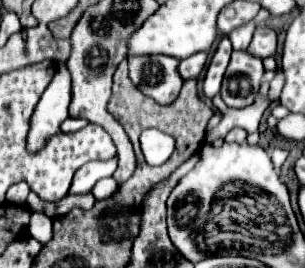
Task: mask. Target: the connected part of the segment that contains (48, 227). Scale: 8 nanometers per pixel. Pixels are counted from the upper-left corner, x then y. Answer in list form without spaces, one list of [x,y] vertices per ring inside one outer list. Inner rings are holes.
[[[32,212],[28,234],[34,236],[36,240],[40,240],[42,244],[46,244],[50,240],[50,236],[52,236],[52,218],[48,218],[46,214]]]

